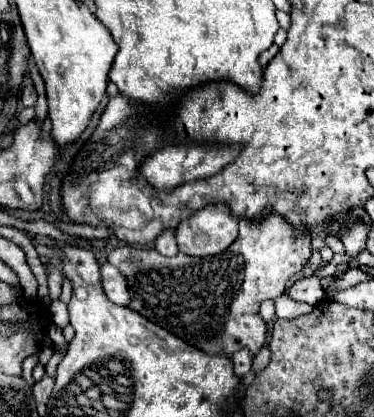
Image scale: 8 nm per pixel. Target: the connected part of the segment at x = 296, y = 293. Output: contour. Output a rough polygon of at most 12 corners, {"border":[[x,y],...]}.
{"border":[[316,275],[298,279],[288,295],[296,301],[316,305],[324,299]]}

